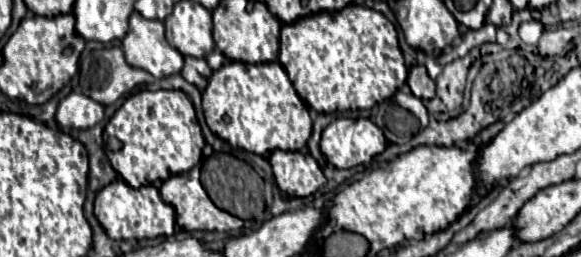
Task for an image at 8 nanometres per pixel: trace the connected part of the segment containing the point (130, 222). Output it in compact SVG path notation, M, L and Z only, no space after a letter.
M121 179L109 183L109 185L103 187L103 189L97 193L97 197L95 197L95 215L97 215L101 227L107 231L107 235L109 235L111 239L155 239L155 237L159 237L159 235L171 237L173 231L175 231L175 209L161 199L159 191L157 191L153 185L133 189L131 185L127 185L127 183L121 181Z

